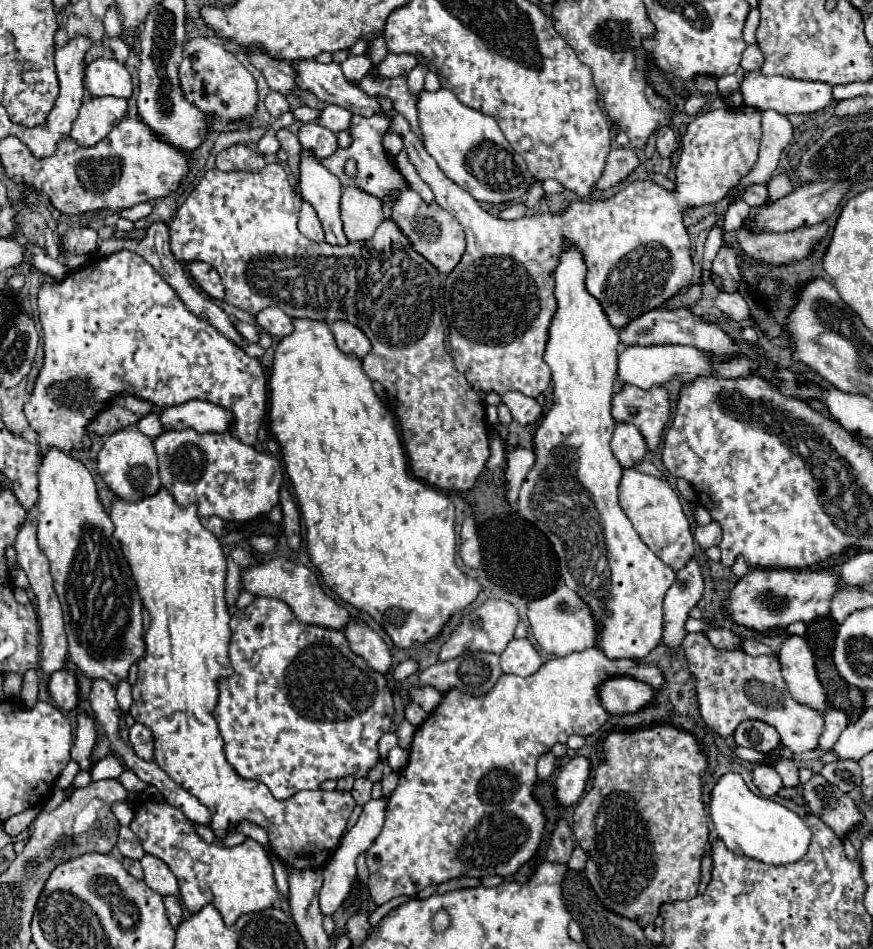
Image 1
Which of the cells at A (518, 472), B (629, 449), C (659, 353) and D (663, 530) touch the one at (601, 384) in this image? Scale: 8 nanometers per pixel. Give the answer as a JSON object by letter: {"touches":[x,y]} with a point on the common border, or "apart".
{"A":{"touches":[531,467]},"B":{"touches":[611,447]},"C":{"touches":[616,365]},"D":{"touches":[635,528]}}

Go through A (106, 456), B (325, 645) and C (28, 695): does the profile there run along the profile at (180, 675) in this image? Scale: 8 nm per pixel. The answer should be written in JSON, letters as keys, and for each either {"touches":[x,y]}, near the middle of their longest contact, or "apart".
{"A":{"touches":[140,498]},"B":{"touches":[223,739]},"C":"apart"}

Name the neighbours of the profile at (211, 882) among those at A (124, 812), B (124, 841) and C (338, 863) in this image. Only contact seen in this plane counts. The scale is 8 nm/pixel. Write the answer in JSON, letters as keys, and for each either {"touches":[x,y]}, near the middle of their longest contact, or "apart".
{"A":{"touches":[132,816]},"B":{"touches":[138,838]},"C":"apart"}

